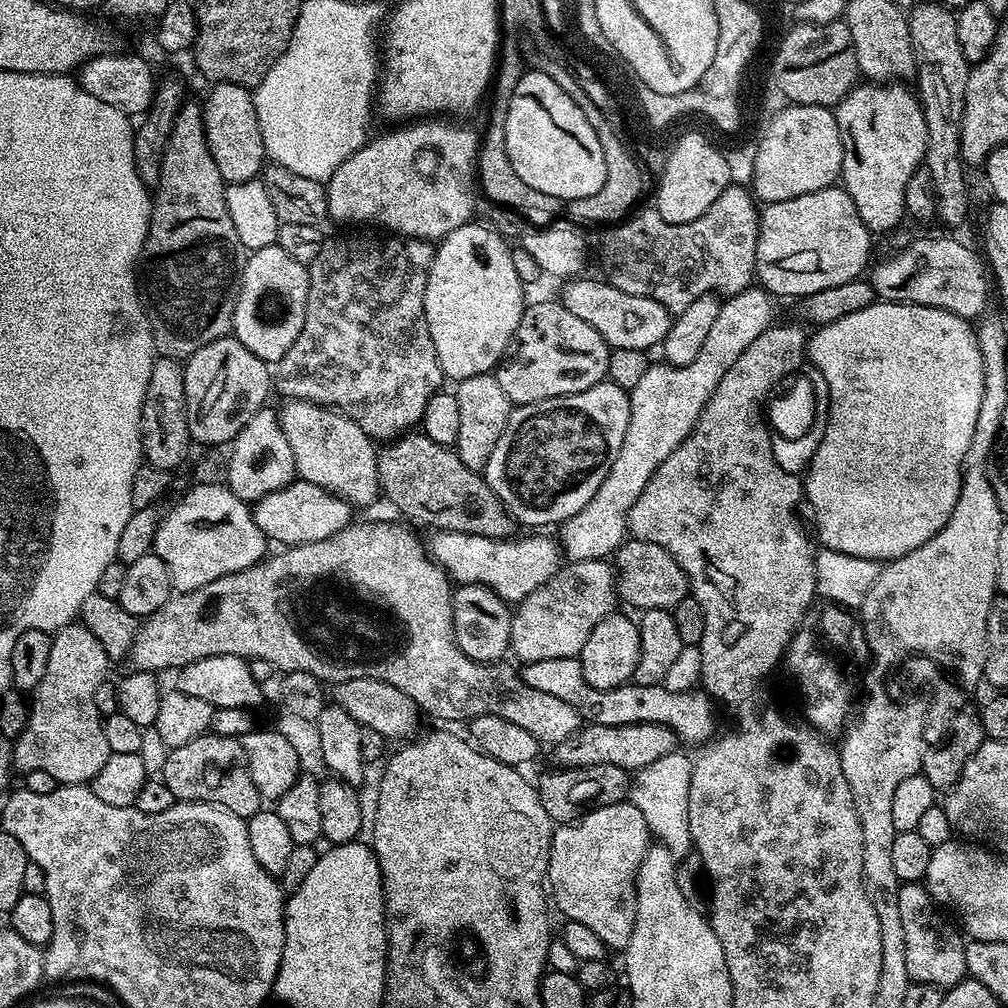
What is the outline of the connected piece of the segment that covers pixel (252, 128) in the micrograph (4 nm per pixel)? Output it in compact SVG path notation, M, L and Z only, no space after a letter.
M213 83L209 88L212 89L208 97L202 100L204 129L210 154L214 154L214 163L218 165L218 174L222 174L225 185L257 179L266 163L266 153L253 93L237 84Z

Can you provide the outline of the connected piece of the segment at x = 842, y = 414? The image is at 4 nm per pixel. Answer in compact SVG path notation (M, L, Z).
M875 302L865 309L857 310L828 325L817 327L808 340L807 359L812 360L811 367L826 378L828 387L828 421L826 434L822 434L822 442L808 463L802 476L802 492L806 504L812 507L816 515L816 532L820 535L819 543L830 550L838 550L842 554L850 554L854 558L866 558L877 562L897 560L910 550L918 550L922 542L930 542L942 526L950 518L960 493L960 477L968 458L970 442L974 438L972 421L972 404L982 402L982 386L984 371L982 370L982 354L978 350L976 333L973 325L958 314L950 314L941 308L931 308L921 304L893 304L891 302Z

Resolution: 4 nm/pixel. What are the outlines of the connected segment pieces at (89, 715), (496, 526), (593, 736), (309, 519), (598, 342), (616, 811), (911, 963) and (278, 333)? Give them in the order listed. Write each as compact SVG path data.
M73 622L54 633L46 674L30 693L28 721L13 743L11 763L16 763L21 773L46 770L57 785L63 786L87 785L102 770L110 753L102 717L94 706L94 690L109 679L108 667L108 651L85 624Z
M423 431L406 432L396 437L395 440L385 443L379 449L376 461L383 499L392 500L393 506L405 516L401 516L405 521L413 525L428 523L429 529L442 532L465 532L466 534L478 534L481 538L489 536L498 542L503 541L503 536L513 535L512 516L504 509L502 502L494 494L494 490L490 490L483 475L470 470L470 466L462 462L462 458L455 450L434 442L429 436L424 435Z
M642 722L626 726L602 726L585 723L566 742L555 745L551 749L553 765L556 768L581 768L582 766L618 766L629 774L650 766L650 762L658 762L658 758L666 758L666 754L677 751L678 737L666 726Z
M299 478L282 490L274 490L255 501L251 510L258 530L262 530L262 534L267 536L269 541L276 543L277 540L280 546L322 542L322 538L338 534L338 530L347 528L354 520L353 505L332 492L322 490L322 486L314 486L314 482L306 482Z
M540 300L537 304L529 303L525 307L518 322L518 330L512 335L508 351L504 353L504 359L496 365L494 375L498 378L498 386L502 386L502 391L513 406L533 404L590 390L590 386L594 386L608 375L609 351L602 334L598 334L594 326L582 322L582 318L570 314L563 302L556 301L555 304L552 300Z
M631 802L593 808L592 811L585 812L580 819L559 825L552 833L546 881L555 911L557 908L564 920L582 922L582 926L594 930L594 934L598 934L598 938L602 938L602 942L610 950L624 949L630 942L630 934L634 934L636 875L649 843L650 829L646 818L642 818L642 810L638 810L638 806Z
M901 883L898 890L898 915L902 917L904 941L906 942L906 974L909 981L918 984L933 984L947 990L968 976L966 966L966 940L957 929L944 921L943 911L933 900L923 883Z
M275 244L255 249L243 261L232 332L259 360L275 362L294 346L306 318L308 269Z

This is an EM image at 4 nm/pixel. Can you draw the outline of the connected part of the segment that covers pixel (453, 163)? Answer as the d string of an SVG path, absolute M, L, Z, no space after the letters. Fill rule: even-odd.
M420 118L389 127L392 129L381 136L373 135L368 143L350 154L350 158L346 158L346 162L342 162L342 166L338 166L326 181L329 217L344 224L377 224L380 228L388 228L384 230L389 233L429 242L439 242L458 230L458 226L469 223L476 208L476 196L478 200L478 132L460 123L464 122L453 122L448 118Z

